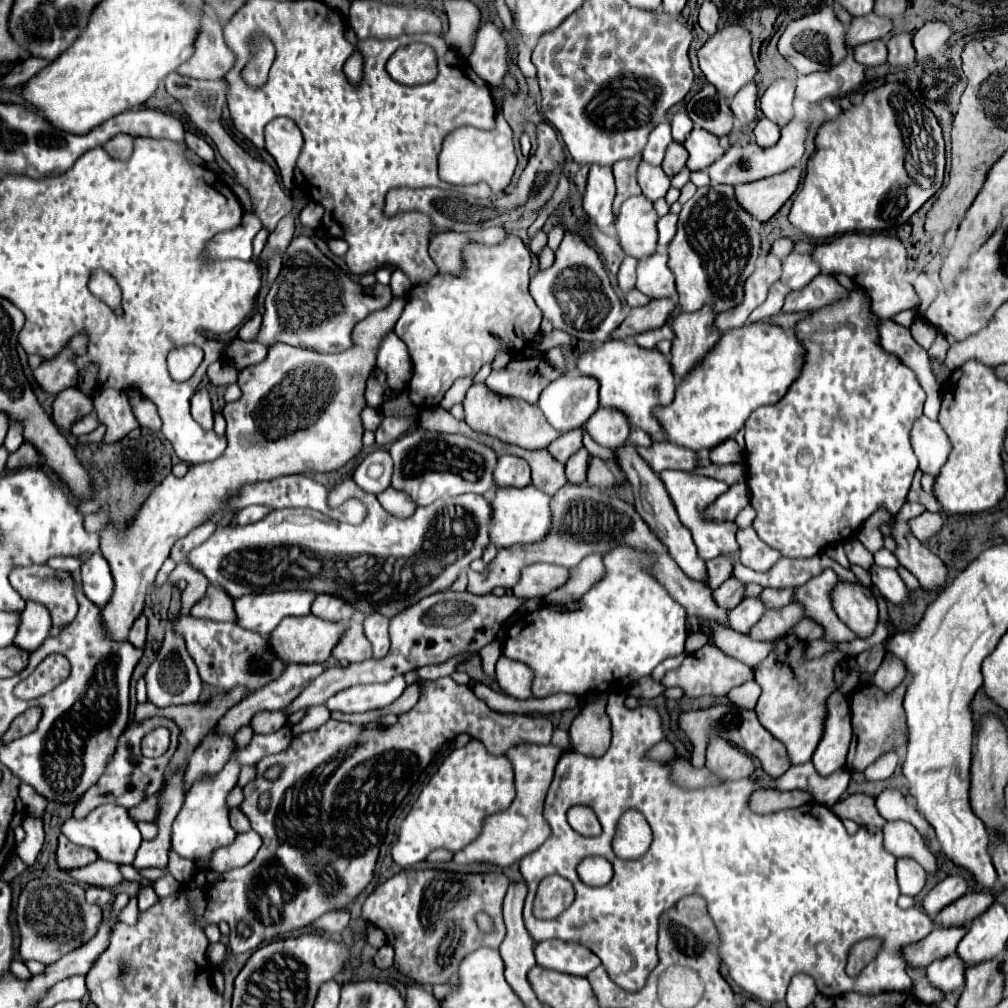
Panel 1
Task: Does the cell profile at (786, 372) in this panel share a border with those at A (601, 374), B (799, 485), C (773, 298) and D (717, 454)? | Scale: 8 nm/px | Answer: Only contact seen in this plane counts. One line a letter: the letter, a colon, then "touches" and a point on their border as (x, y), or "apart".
A: touches (665, 406)
B: touches (789, 386)
C: touches (759, 320)
D: touches (720, 443)

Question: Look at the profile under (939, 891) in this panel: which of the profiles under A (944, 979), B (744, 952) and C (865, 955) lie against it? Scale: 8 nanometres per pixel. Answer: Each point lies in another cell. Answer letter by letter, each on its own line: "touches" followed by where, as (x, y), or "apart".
A: apart
B: touches (925, 912)
C: apart

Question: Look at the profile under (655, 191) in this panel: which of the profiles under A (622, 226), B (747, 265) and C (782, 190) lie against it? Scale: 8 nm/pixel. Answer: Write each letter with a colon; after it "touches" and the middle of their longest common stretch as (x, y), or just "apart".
A: touches (646, 198)
B: apart
C: apart

